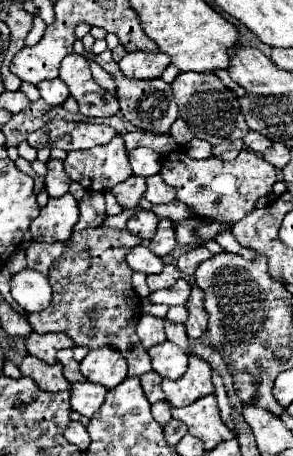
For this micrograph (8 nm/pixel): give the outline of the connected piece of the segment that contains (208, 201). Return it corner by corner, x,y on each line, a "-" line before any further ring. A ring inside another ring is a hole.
174,149
164,157
160,177
170,187
176,187
178,199
196,211
196,215
234,223
254,209
258,197
270,191
270,187
276,183
276,169
266,159
262,159
262,155
250,149
242,149
232,161
224,161
220,157
198,161
190,159
184,149

